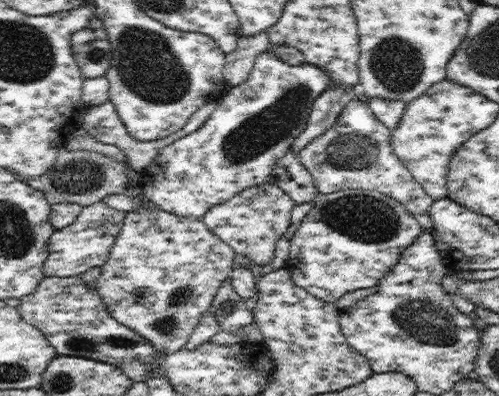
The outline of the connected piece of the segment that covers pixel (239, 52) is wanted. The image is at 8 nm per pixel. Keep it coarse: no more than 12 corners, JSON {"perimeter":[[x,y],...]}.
{"perimeter":[[267,31],[241,36],[226,54],[225,84],[246,82],[255,59],[270,49]]}

